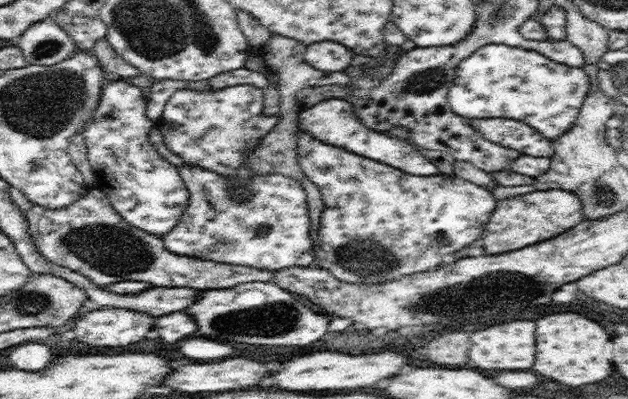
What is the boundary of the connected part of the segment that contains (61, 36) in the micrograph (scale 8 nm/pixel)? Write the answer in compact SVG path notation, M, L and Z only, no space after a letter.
M48 17L34 23L17 43L25 60L32 65L51 66L73 56L77 51L75 41Z

